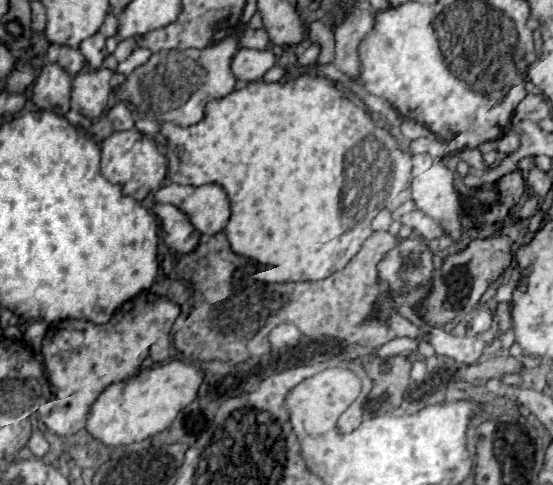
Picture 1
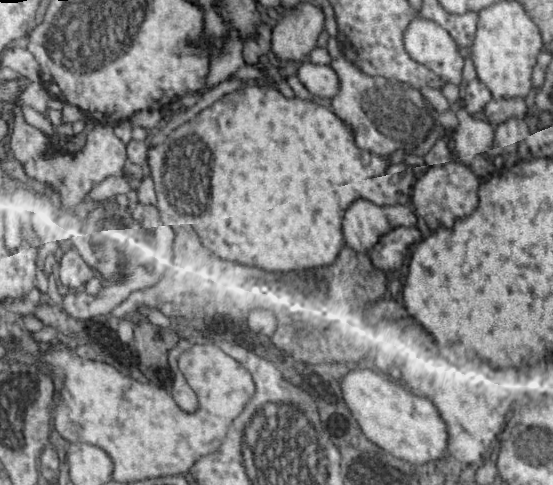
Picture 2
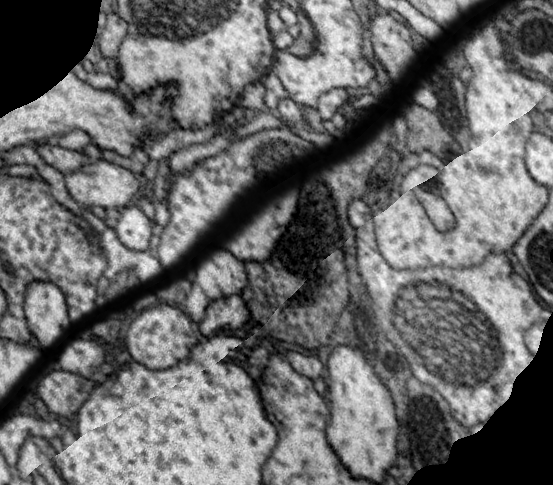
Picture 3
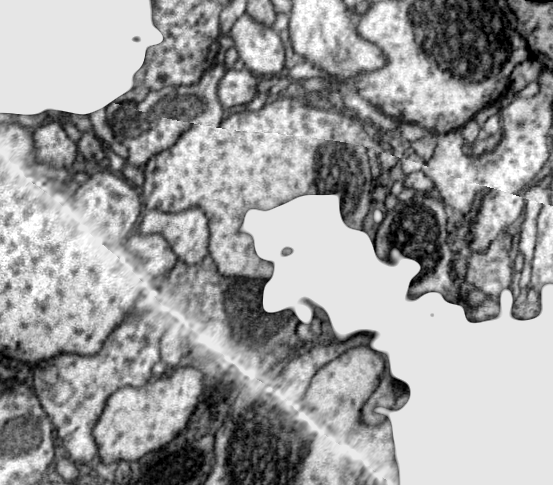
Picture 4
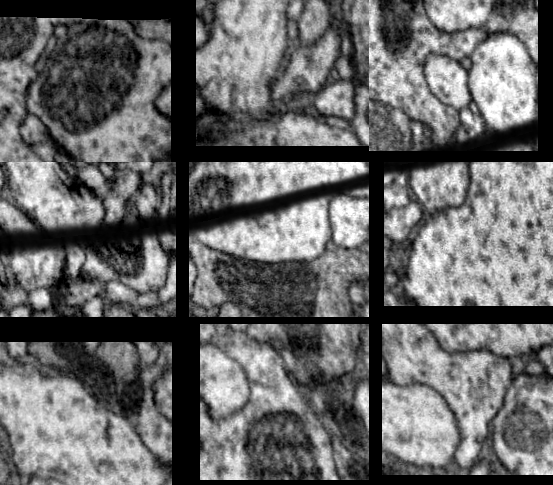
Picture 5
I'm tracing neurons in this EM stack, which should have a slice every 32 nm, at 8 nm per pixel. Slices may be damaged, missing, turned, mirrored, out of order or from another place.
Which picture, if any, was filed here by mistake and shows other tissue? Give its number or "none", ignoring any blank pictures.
none

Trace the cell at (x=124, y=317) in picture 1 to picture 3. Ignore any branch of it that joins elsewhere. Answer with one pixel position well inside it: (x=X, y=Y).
(x=299, y=414)

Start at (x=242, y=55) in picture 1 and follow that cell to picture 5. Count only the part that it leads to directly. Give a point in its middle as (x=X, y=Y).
(x=338, y=100)

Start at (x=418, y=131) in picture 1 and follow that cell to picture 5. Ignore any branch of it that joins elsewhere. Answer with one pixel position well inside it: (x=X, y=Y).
(x=143, y=162)

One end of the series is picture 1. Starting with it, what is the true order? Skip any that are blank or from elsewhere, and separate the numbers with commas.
1, 2, 3, 4, 5

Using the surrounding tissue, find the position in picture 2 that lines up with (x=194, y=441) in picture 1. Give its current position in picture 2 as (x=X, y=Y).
(x=333, y=442)

